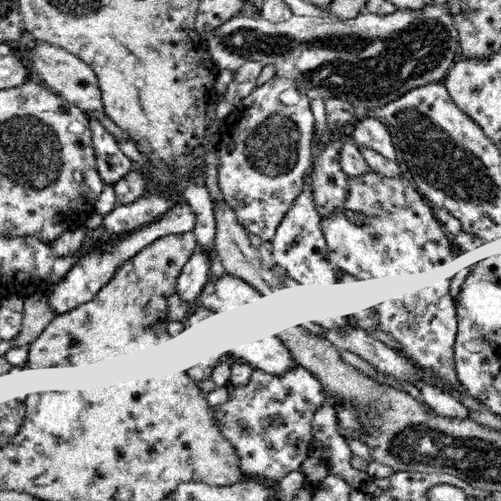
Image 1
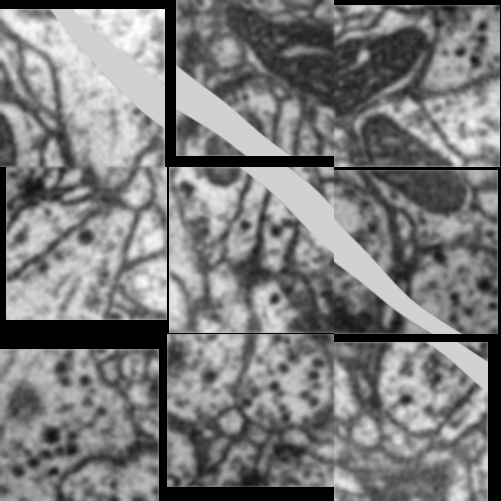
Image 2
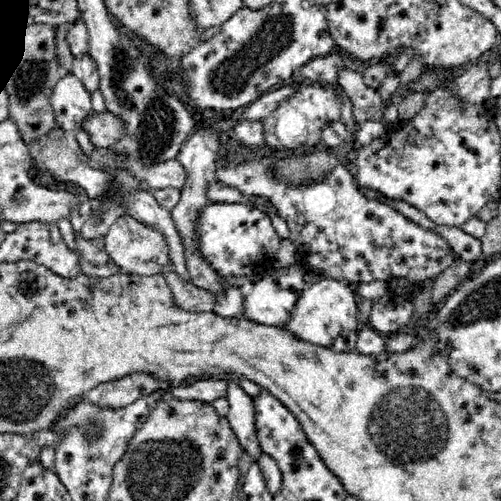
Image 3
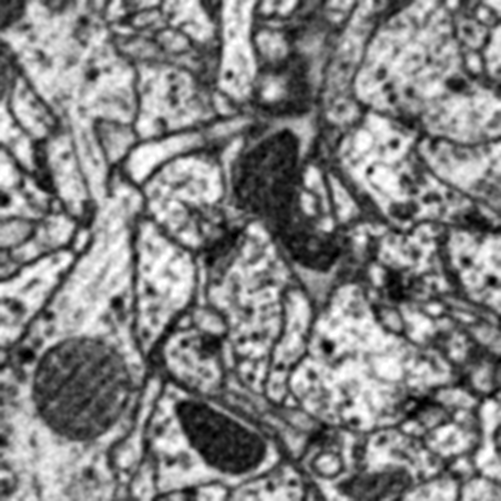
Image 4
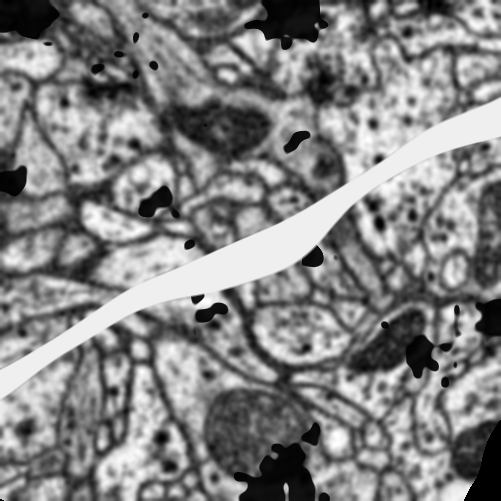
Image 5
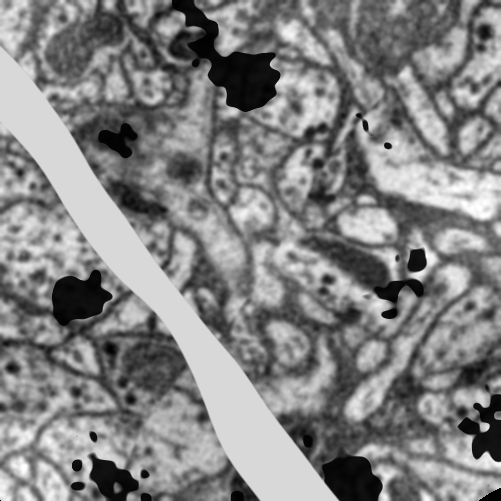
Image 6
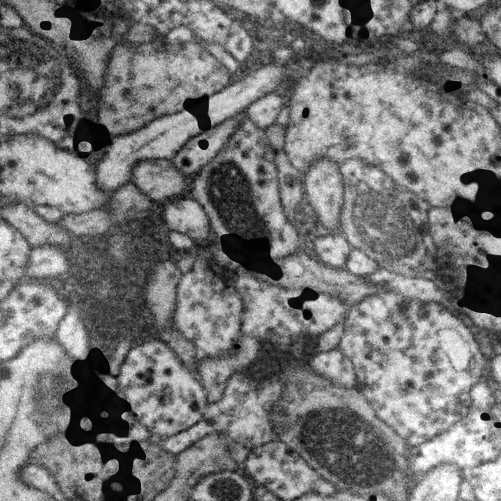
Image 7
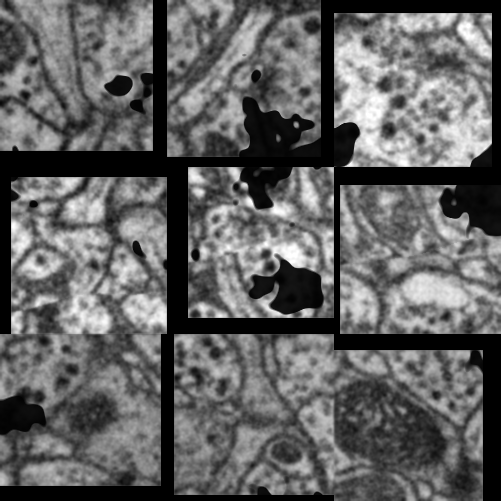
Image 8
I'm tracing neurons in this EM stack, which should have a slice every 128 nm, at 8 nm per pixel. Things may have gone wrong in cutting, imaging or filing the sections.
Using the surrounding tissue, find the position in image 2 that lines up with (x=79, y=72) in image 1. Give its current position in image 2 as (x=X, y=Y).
(x=37, y=63)

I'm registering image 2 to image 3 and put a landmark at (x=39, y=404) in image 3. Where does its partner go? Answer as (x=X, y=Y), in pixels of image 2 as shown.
(x=32, y=13)

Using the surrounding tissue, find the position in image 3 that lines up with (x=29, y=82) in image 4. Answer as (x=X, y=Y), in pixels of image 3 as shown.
(x=108, y=374)

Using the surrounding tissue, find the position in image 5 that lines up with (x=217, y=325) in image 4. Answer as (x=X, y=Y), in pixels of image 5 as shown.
(x=281, y=295)

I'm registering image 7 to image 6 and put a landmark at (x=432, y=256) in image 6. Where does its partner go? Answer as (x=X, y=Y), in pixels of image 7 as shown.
(x=162, y=161)

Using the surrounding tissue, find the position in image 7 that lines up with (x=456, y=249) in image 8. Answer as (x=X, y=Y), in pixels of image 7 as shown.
(x=411, y=275)

